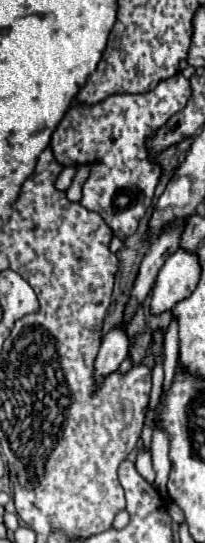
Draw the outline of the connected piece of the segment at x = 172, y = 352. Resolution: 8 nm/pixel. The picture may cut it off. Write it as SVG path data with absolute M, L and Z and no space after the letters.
M171 318L169 328L165 332L165 384L163 388L169 388L175 376L175 366L177 366L177 358L179 358L179 334L177 334L177 320Z

